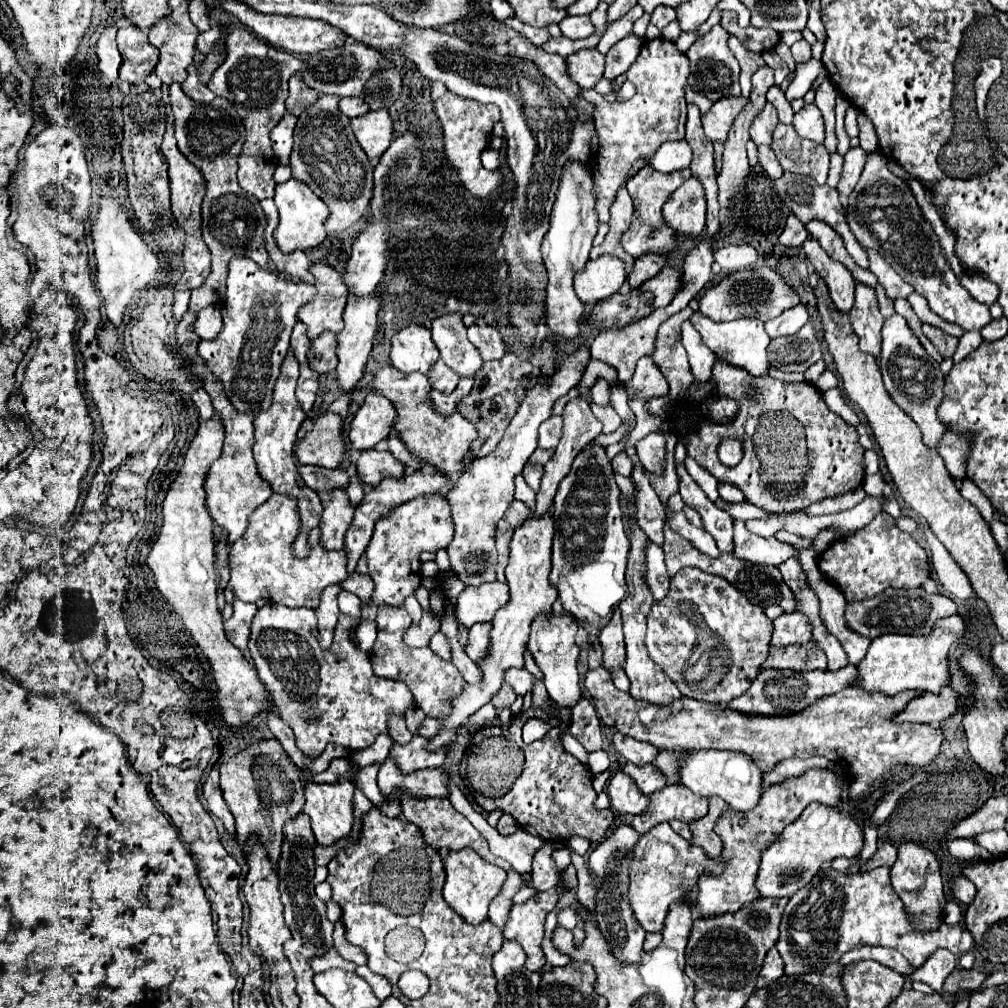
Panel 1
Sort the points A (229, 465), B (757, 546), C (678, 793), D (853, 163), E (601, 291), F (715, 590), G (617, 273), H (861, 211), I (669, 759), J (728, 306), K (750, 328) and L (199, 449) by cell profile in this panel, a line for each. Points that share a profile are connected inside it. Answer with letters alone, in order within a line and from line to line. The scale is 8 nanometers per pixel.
A
B
C
D
E G
F
H
I
J
K
L

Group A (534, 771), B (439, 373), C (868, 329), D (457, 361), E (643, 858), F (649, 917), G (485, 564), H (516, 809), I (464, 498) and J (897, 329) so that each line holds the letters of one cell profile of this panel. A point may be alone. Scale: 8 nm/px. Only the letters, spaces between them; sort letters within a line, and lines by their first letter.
A H
B
C
D
E F
G I
J

